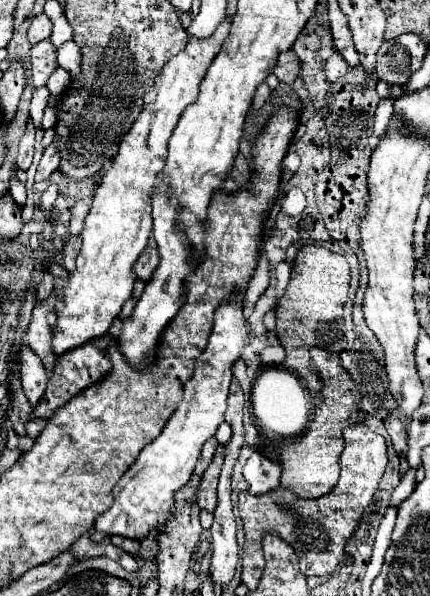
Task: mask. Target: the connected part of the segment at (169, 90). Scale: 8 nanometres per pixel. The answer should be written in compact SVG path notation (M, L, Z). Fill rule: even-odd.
M224 18L212 36L190 36L182 54L174 56L162 68L152 90L144 96L142 114L122 138L112 168L104 174L100 186L96 188L92 208L84 220L82 248L76 258L76 270L64 284L60 296L62 306L58 308L58 322L54 326L56 354L82 346L92 338L104 336L112 320L118 316L122 304L130 298L132 284L136 280L132 266L148 248L148 240L152 236L152 194L156 178L166 164L166 146L170 134L174 132L174 126L184 108L194 102L198 84L218 54L228 32L230 18Z

